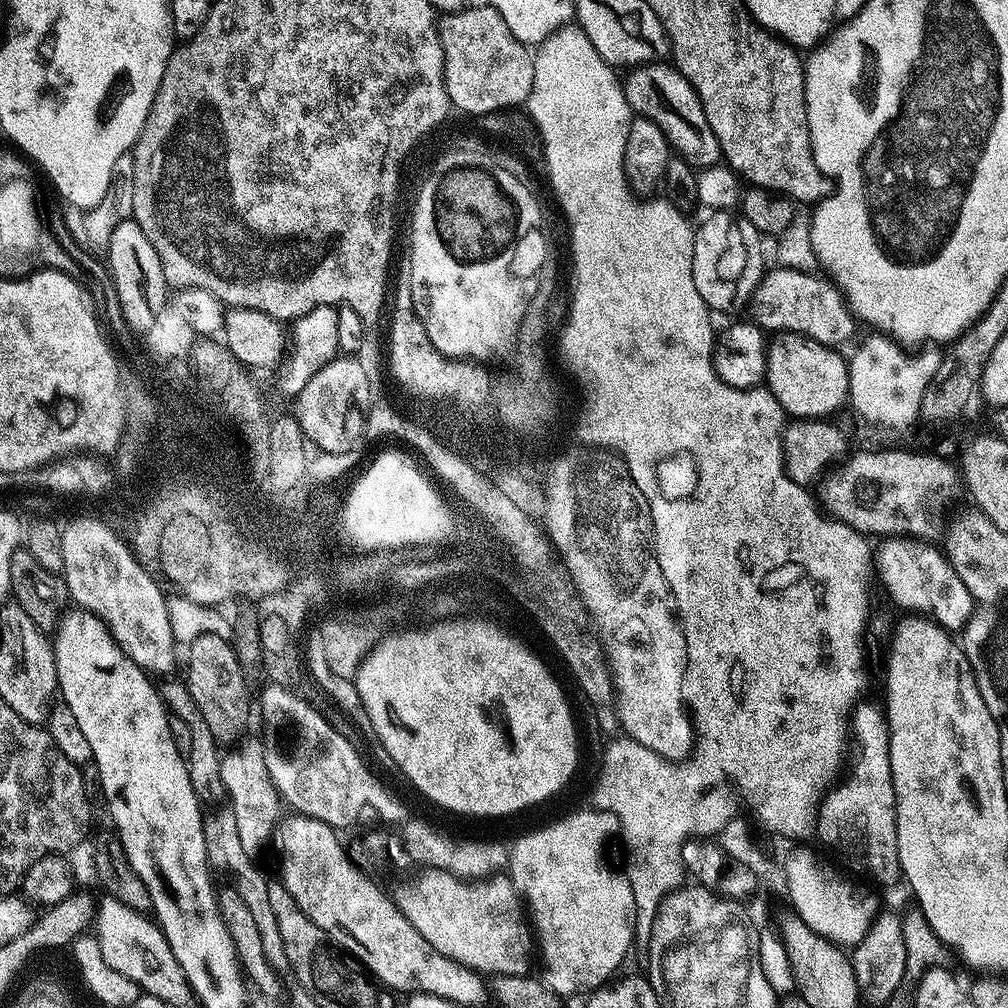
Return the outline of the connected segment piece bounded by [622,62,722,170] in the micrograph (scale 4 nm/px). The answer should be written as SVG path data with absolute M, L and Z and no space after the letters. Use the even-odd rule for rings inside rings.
M668 62L641 64L631 69L623 77L622 83L633 113L657 124L664 131L669 145L675 151L677 148L680 151L677 153L693 168L701 170L721 163L718 138L714 138L714 130L710 130L710 122L706 122L706 110L702 110L698 94L676 67Z

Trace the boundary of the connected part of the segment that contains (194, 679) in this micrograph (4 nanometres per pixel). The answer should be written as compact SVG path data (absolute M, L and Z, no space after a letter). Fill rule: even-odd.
M206 633L204 636L194 638L192 644L187 645L186 652L188 652L186 683L190 690L190 698L194 698L202 718L206 718L206 726L210 726L210 734L214 734L217 745L235 745L237 743L235 740L243 734L244 727L248 724L248 684L244 681L245 669L236 654L235 647L222 637Z

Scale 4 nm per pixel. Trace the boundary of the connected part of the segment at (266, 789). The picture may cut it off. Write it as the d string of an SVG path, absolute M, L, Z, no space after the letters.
M239 748L223 753L220 773L227 803L234 814L236 825L238 825L238 835L242 841L242 847L246 849L246 854L250 854L252 860L259 861L260 855L273 843L276 828L280 825L282 801L280 791L274 786L270 774L266 770L263 751L247 752L246 749Z

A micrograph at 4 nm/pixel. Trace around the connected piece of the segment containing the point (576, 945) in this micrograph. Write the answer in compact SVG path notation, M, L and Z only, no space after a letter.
M577 810L577 812L570 813L569 816L562 817L561 820L554 821L553 824L546 825L545 828L536 828L533 832L528 832L525 836L518 837L516 841L511 841L510 844L511 852L509 854L507 871L510 873L510 879L517 892L526 901L526 908L530 913L530 920L534 925L535 935L538 937L539 951L540 948L544 951L544 973L542 973L542 979L561 998L568 998L571 992L576 992L579 988L595 990L609 983L621 971L621 969L619 970L620 963L627 958L628 951L633 951L634 948L636 907L634 906L634 894L630 890L630 882L628 877L621 874L617 869L607 868L605 864L601 863L600 847L604 842L604 837L608 836L615 826L616 820L613 820L612 816L587 815L583 810Z

